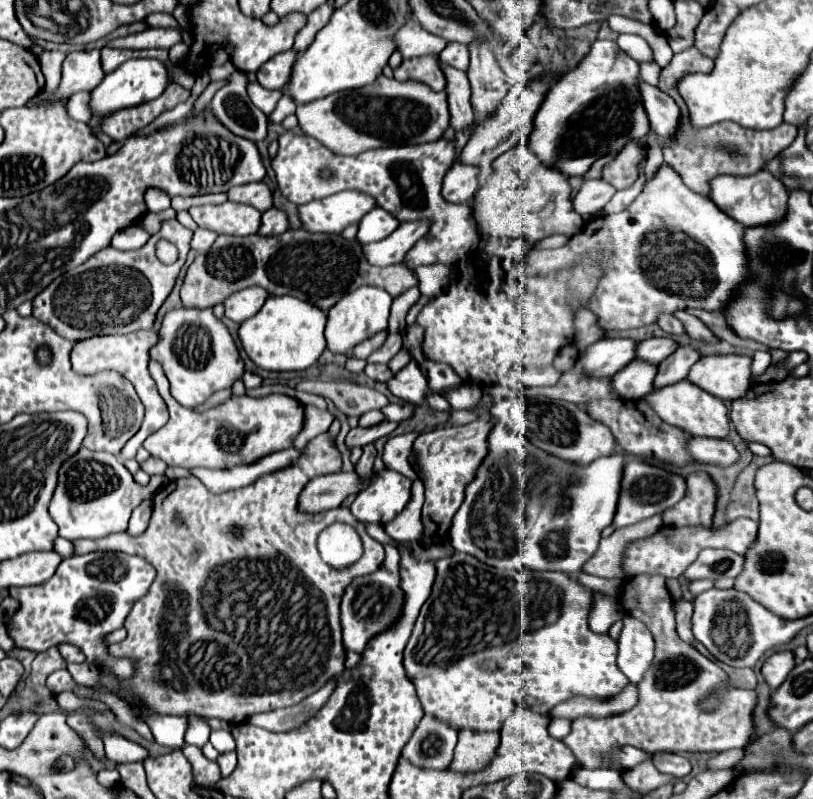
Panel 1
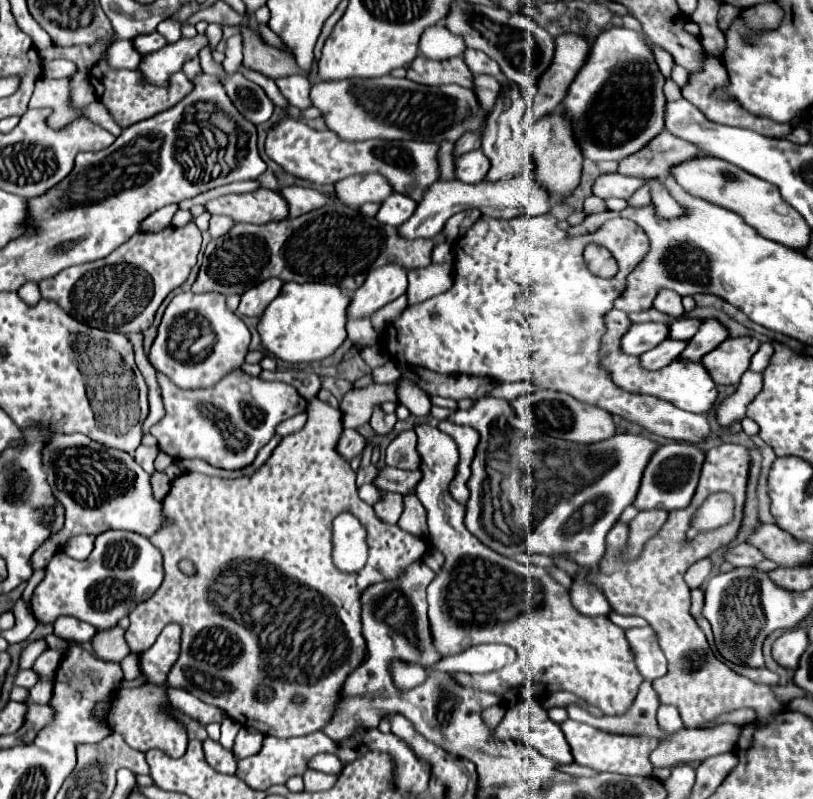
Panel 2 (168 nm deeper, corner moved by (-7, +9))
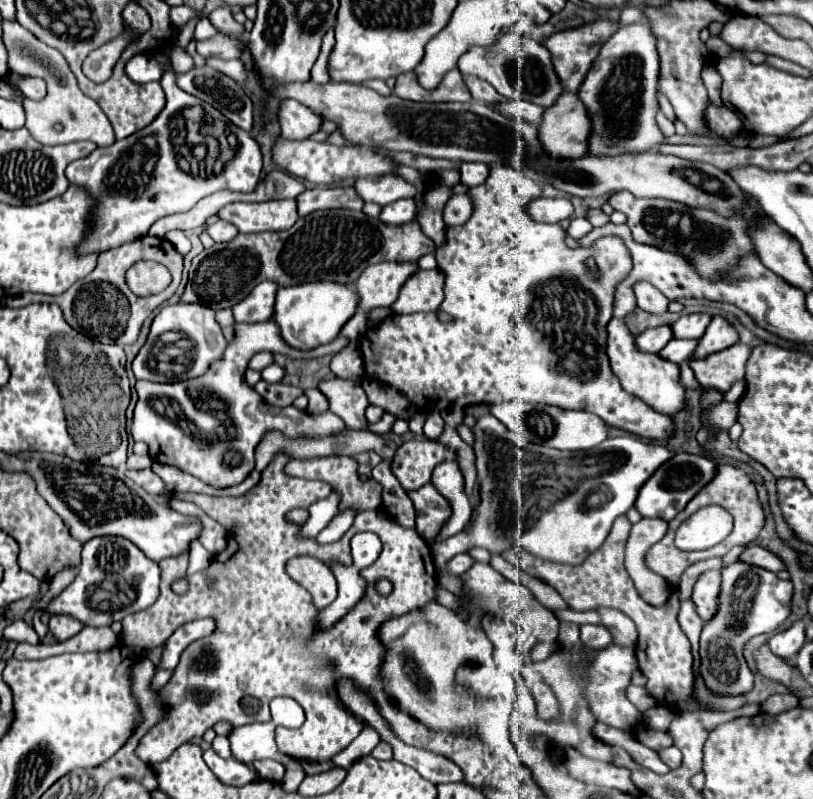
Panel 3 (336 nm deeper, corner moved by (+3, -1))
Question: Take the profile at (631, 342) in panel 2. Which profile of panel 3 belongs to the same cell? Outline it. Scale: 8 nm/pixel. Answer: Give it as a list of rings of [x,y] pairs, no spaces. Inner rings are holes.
[[[657,327],[657,329],[649,329],[645,333],[639,333],[635,337],[635,345],[639,351],[659,353],[671,339],[673,339],[673,335],[671,335],[669,327]]]

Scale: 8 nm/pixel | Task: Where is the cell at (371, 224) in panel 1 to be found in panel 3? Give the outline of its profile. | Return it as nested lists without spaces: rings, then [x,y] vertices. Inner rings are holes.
[[[399,199],[383,207],[379,219],[387,225],[403,225],[415,219],[415,203],[413,199]]]

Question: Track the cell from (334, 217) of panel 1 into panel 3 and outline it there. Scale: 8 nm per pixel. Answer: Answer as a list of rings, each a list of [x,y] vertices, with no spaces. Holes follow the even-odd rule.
[[[385,175],[385,177],[365,177],[355,181],[355,191],[365,203],[377,203],[387,205],[403,197],[413,197],[417,189],[409,185],[405,179],[397,175]]]

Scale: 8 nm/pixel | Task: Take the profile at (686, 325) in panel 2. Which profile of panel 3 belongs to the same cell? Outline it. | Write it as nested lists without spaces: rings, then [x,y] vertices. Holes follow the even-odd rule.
[[[703,313],[683,315],[671,325],[673,337],[675,339],[699,339],[705,327],[709,325],[709,321],[711,321],[711,315],[703,315]]]

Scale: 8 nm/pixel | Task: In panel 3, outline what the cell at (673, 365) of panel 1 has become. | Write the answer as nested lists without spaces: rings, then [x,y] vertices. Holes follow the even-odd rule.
[[[713,317],[711,323],[707,325],[703,337],[699,339],[697,349],[691,359],[703,359],[711,353],[727,349],[733,343],[737,343],[737,331],[723,317]]]

